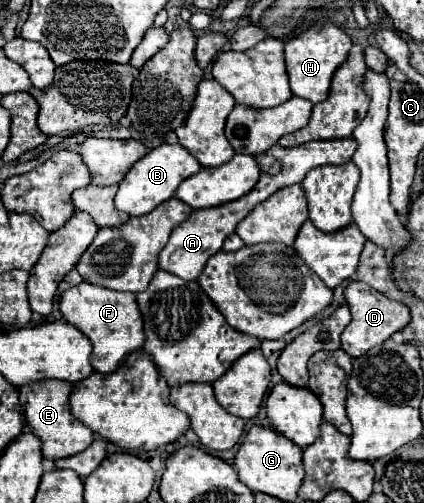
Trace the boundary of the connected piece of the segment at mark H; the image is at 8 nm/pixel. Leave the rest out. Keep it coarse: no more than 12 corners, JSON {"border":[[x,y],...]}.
{"border":[[332,23],[310,25],[286,43],[292,93],[328,97],[350,37]]}

